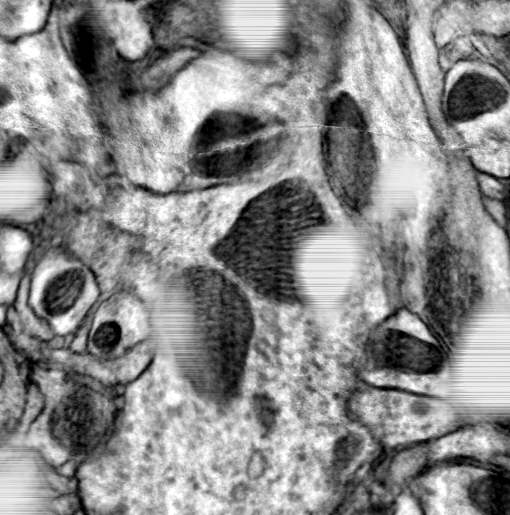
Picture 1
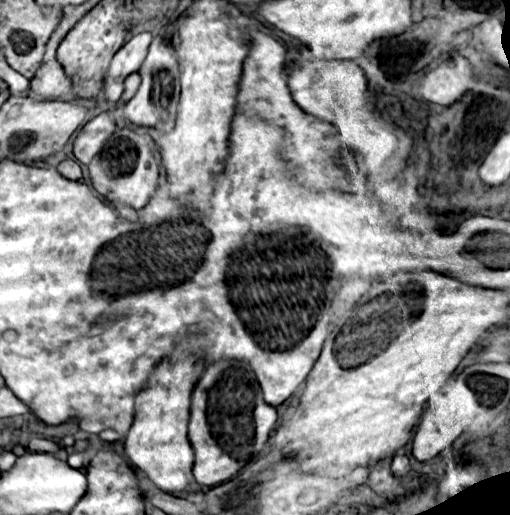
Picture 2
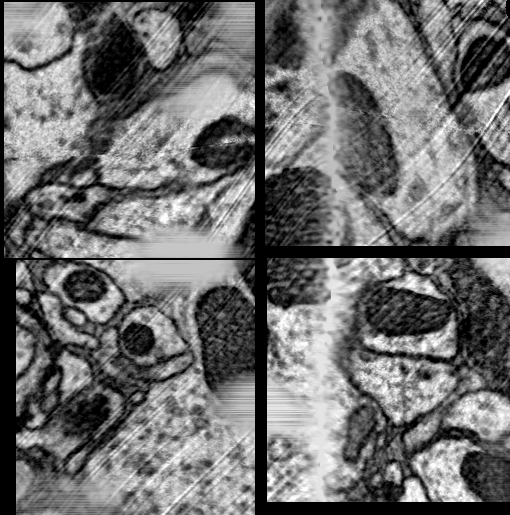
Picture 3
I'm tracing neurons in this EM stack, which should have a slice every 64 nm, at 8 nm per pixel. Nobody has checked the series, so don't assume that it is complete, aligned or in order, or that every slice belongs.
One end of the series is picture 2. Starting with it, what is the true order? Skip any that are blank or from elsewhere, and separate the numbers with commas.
2, 3, 1

